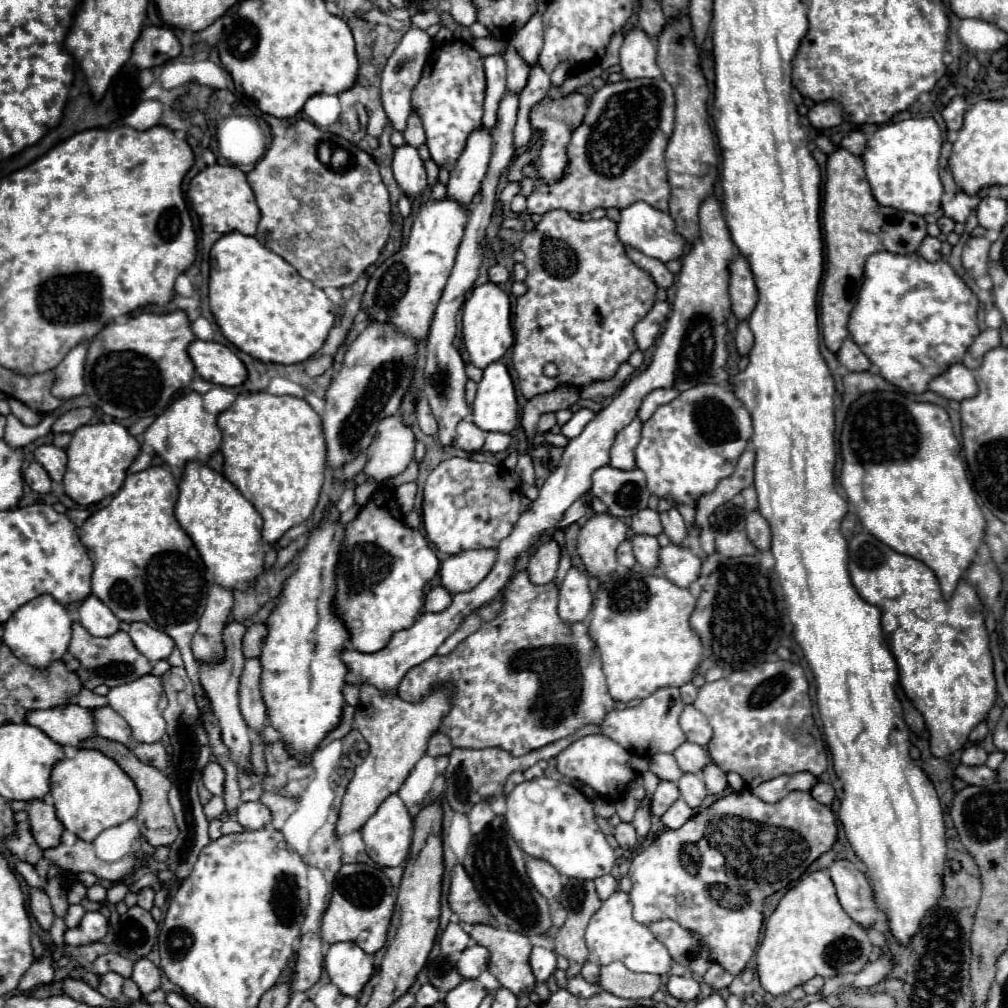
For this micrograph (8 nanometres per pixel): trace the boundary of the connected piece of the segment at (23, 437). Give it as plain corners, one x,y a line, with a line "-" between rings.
8,414
8,424
6,424
6,434
4,440
12,446
12,448
24,448
26,444
46,436
52,428
52,424
58,420
58,416
48,414
42,418
42,422
38,426
24,426
14,414

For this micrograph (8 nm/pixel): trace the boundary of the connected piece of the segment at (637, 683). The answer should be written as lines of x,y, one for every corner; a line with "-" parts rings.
620,572
602,580
594,594
588,628
600,650
608,692
614,700
646,698
660,688
680,688
692,680
702,654
702,642
688,622
694,606
696,598
664,576

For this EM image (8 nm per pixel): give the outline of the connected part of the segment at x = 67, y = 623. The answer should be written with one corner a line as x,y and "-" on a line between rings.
42,594
24,606
20,606
8,622
4,622
4,636
2,642
12,650
16,658
22,662
36,666
36,668
46,668
52,660
64,658
70,638
72,638
72,620
64,604
56,602
50,594

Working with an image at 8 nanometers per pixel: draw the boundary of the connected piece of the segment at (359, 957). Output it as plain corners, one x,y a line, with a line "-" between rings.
336,942
324,956
324,968
330,982
346,996
360,996
364,984
372,978
372,956
354,942

